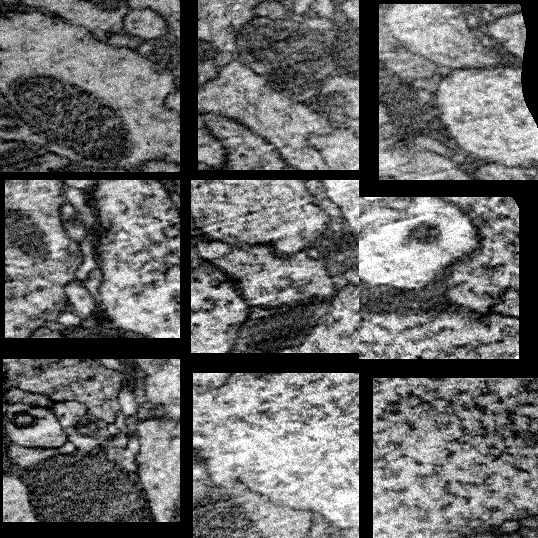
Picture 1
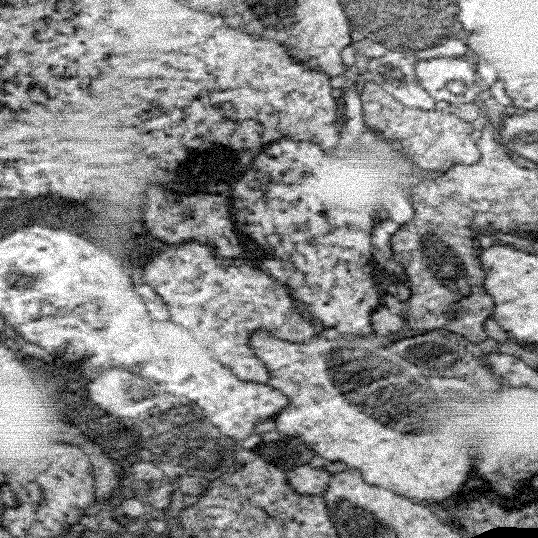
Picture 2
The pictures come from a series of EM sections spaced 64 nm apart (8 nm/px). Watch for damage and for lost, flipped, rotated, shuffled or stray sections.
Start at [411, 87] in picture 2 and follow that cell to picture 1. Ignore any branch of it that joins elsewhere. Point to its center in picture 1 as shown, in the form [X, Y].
[89, 433]

